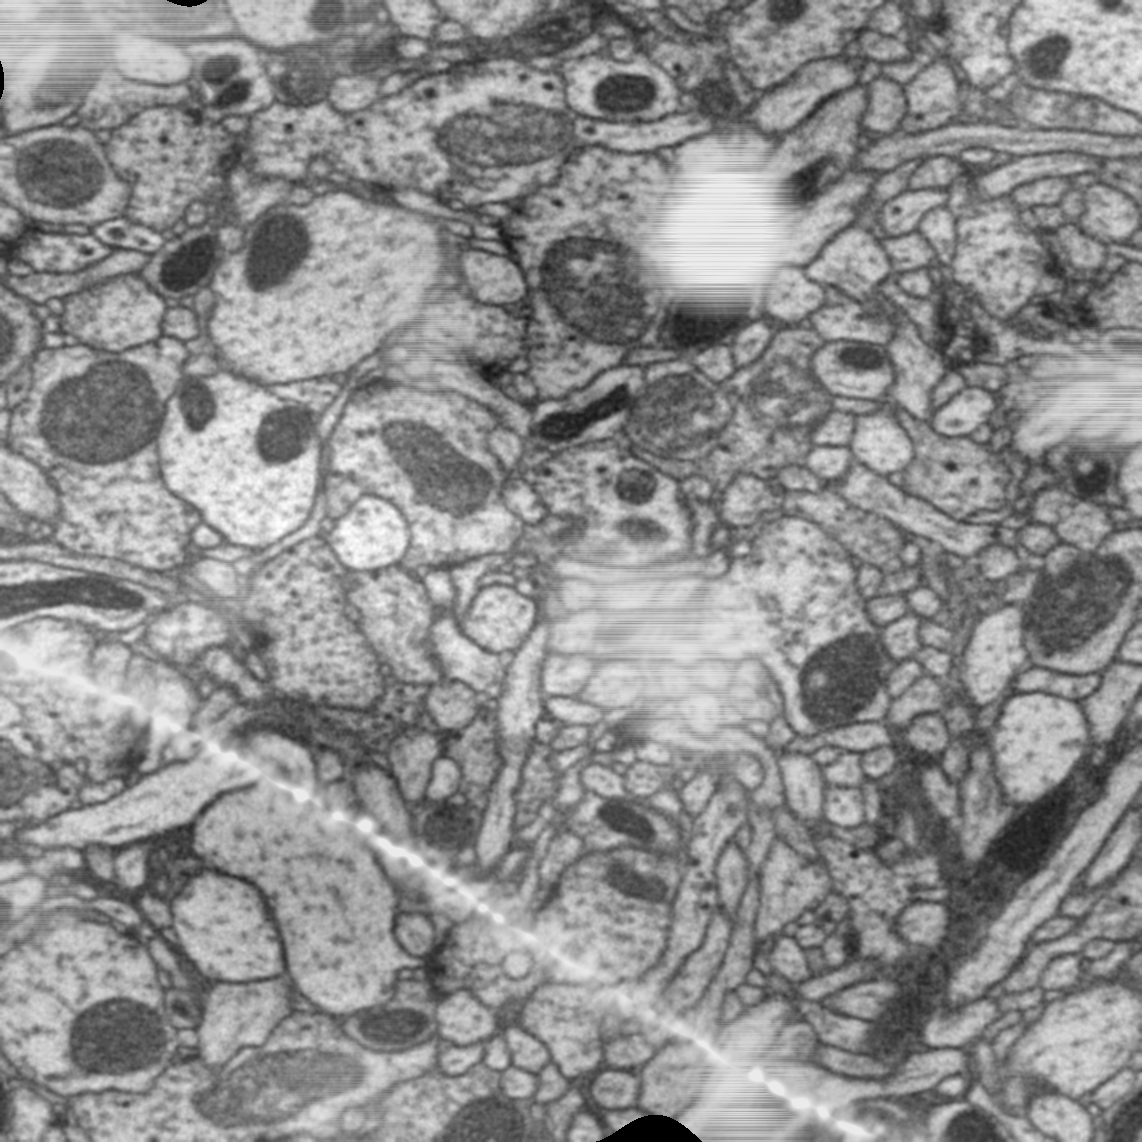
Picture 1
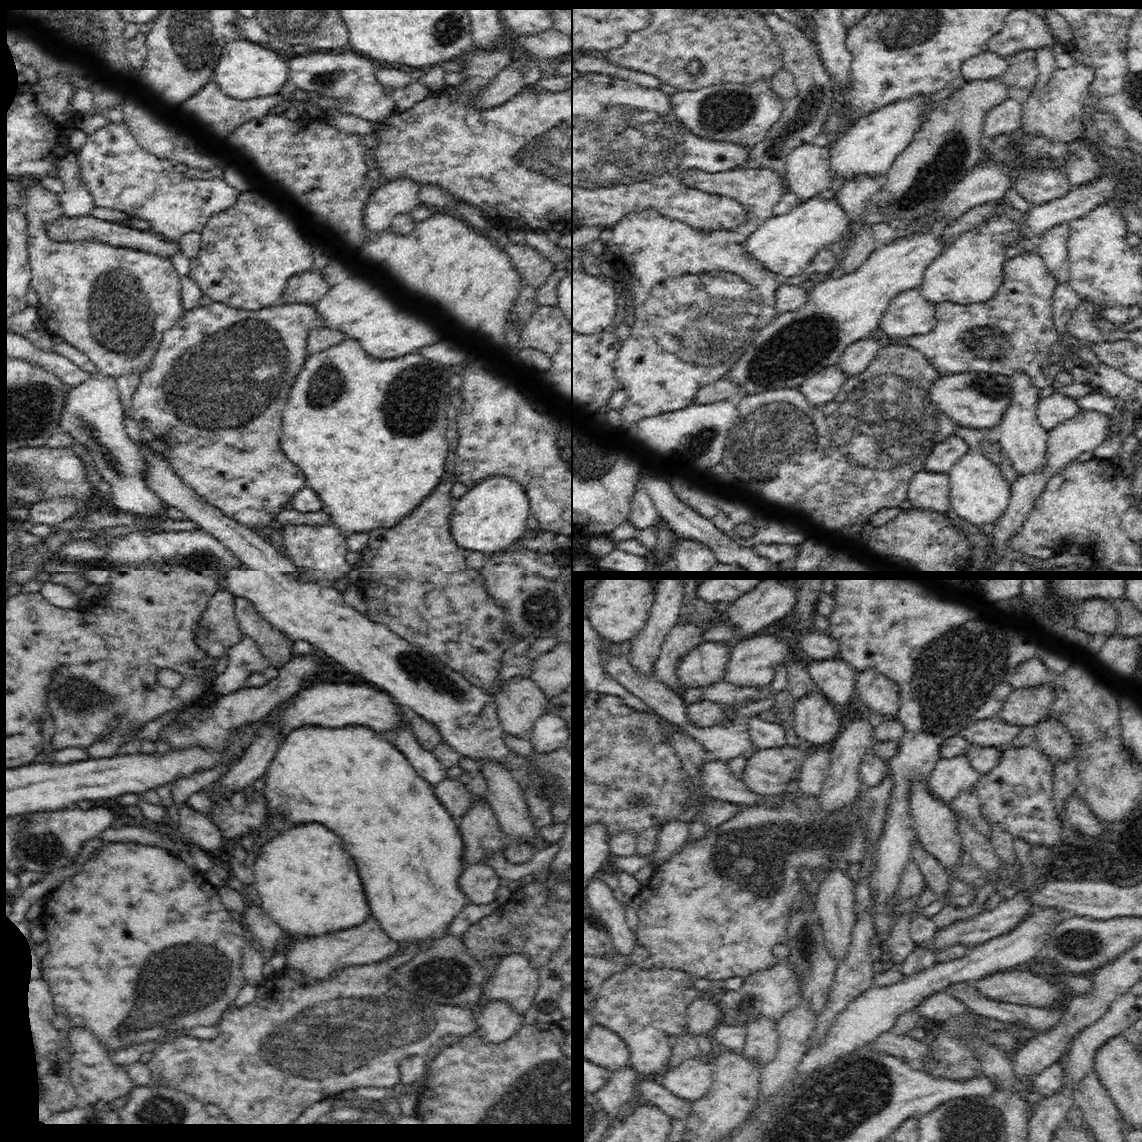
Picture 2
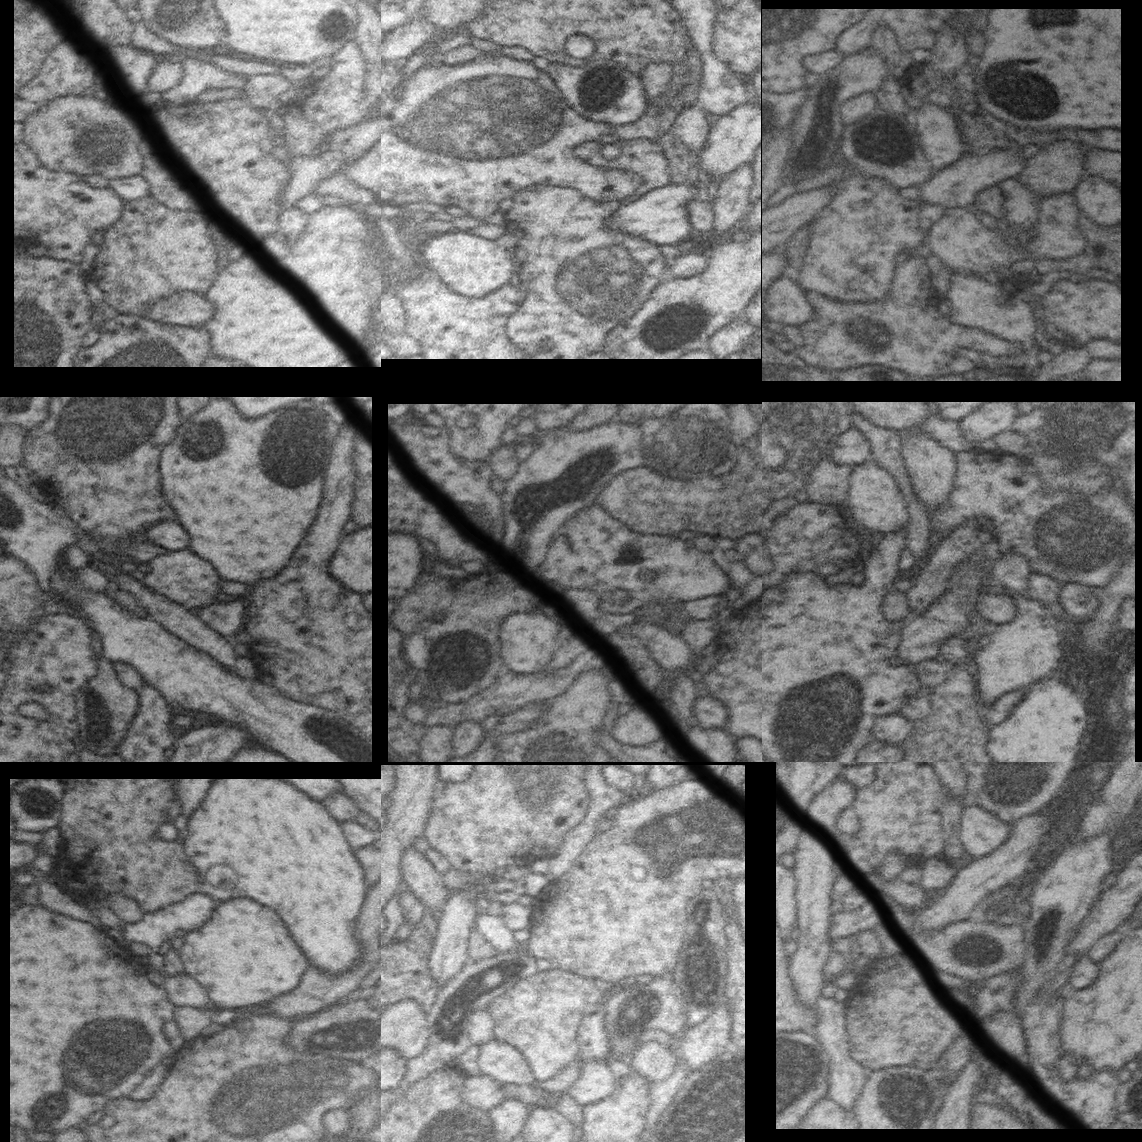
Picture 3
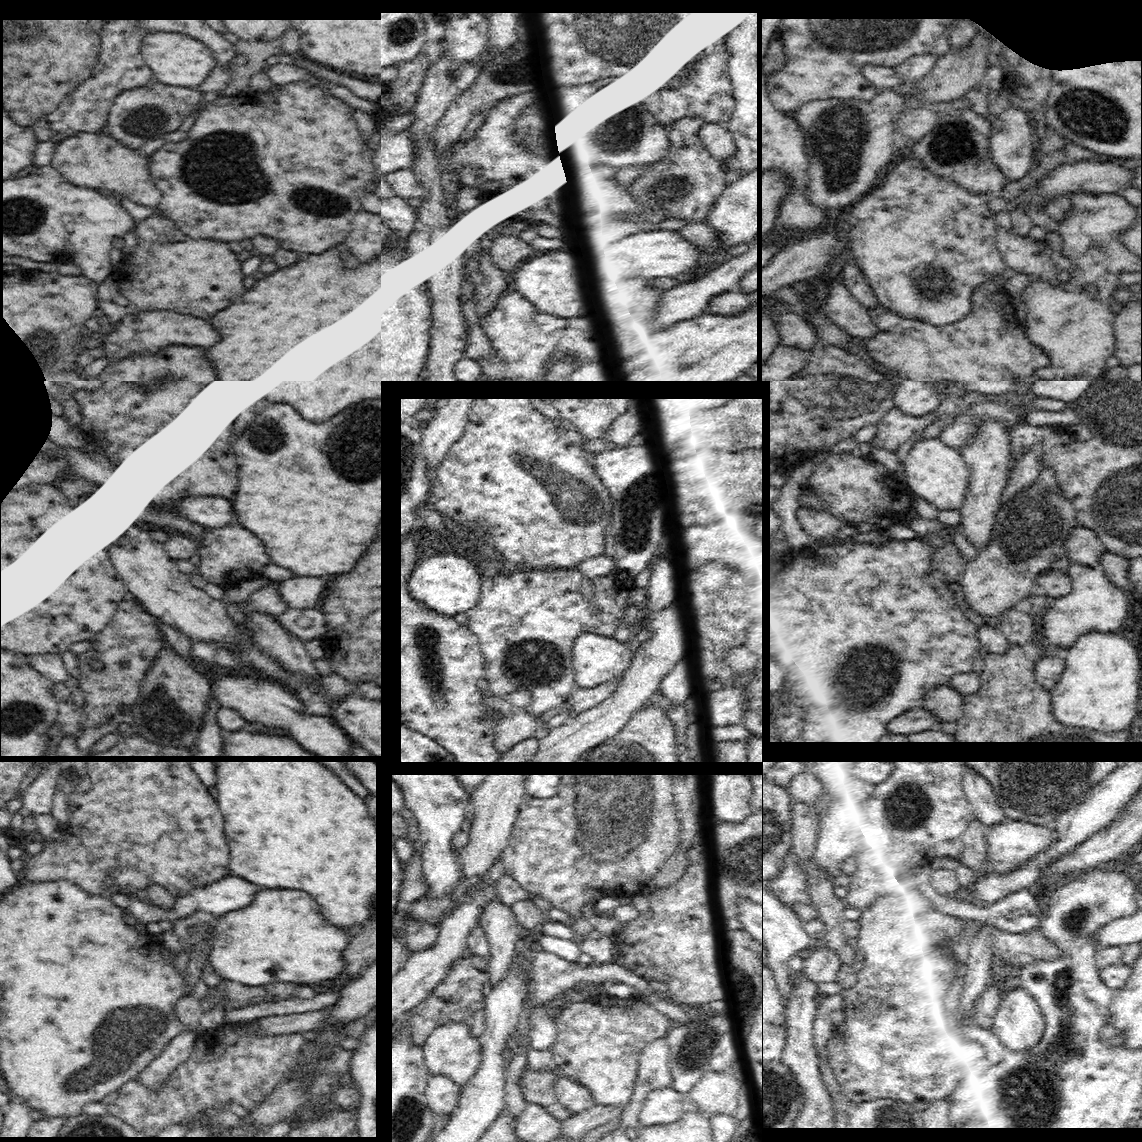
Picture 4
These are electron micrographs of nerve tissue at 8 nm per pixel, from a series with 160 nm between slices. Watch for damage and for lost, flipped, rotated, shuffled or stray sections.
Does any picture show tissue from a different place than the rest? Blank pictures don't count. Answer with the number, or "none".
none

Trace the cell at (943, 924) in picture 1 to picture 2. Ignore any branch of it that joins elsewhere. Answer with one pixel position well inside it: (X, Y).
(1005, 918)

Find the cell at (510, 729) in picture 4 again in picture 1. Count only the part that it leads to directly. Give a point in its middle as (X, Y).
(412, 754)

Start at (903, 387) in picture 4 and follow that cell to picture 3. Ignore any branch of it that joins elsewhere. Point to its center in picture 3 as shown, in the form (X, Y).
(851, 449)

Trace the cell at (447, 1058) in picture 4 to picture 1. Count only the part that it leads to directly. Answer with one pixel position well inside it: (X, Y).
(463, 1020)

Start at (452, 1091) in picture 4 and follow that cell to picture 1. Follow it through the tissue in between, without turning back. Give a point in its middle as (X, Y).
(454, 1059)

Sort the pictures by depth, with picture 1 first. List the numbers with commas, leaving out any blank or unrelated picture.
1, 2, 3, 4

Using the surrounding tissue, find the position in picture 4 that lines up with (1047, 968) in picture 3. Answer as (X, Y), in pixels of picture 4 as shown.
(1076, 968)

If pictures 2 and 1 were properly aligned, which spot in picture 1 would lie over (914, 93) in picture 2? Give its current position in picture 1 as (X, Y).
(793, 76)

